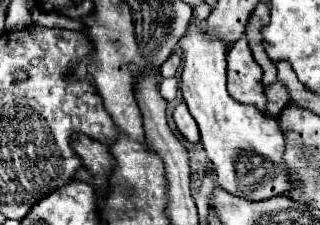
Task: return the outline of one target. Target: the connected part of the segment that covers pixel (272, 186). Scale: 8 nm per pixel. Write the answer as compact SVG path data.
M190 21L186 33L178 39L182 49L182 97L200 127L202 147L214 165L218 185L232 195L260 201L288 191L290 181L282 165L284 133L276 119L262 115L254 105L242 105L226 91L226 43L212 39Z

